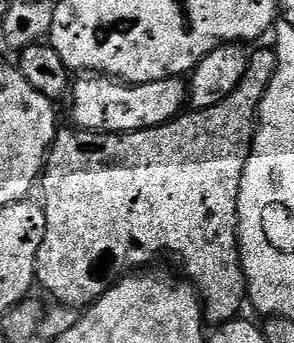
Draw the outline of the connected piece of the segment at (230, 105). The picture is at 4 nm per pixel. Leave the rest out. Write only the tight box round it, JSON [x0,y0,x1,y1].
[34,48,278,327]

